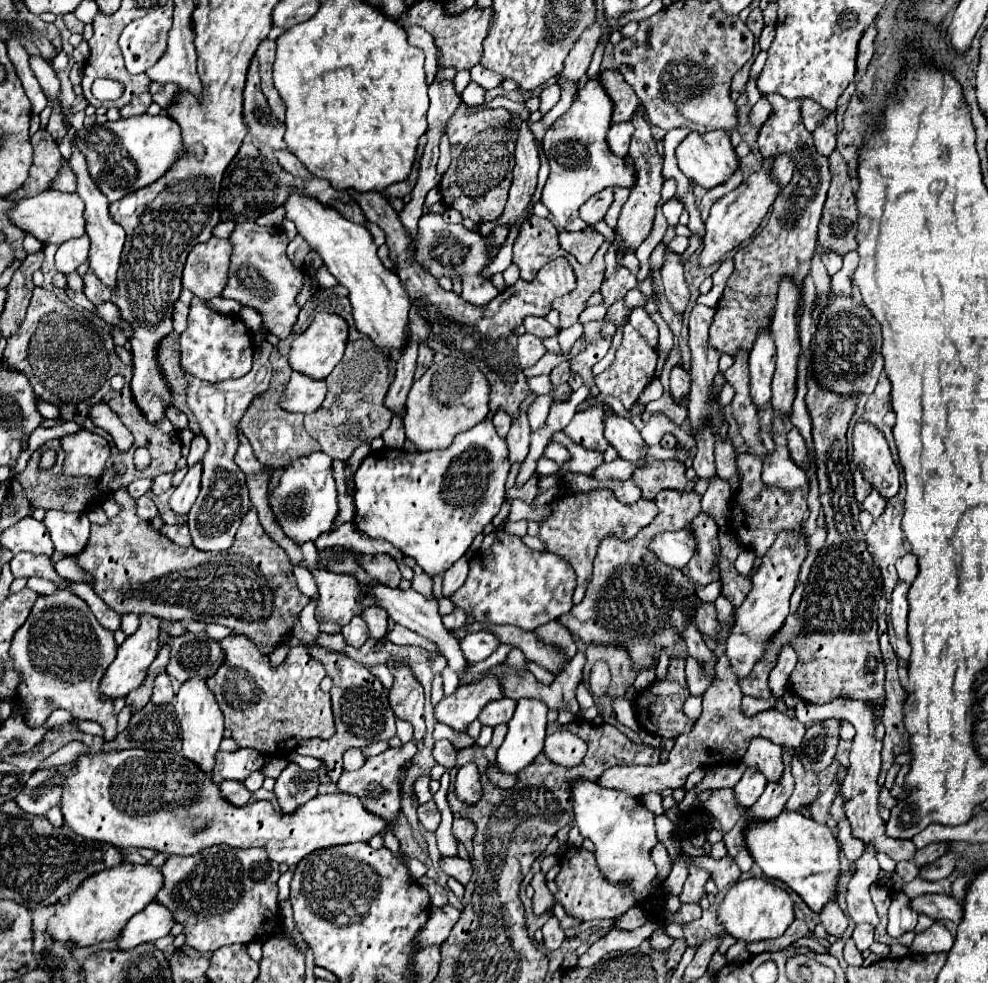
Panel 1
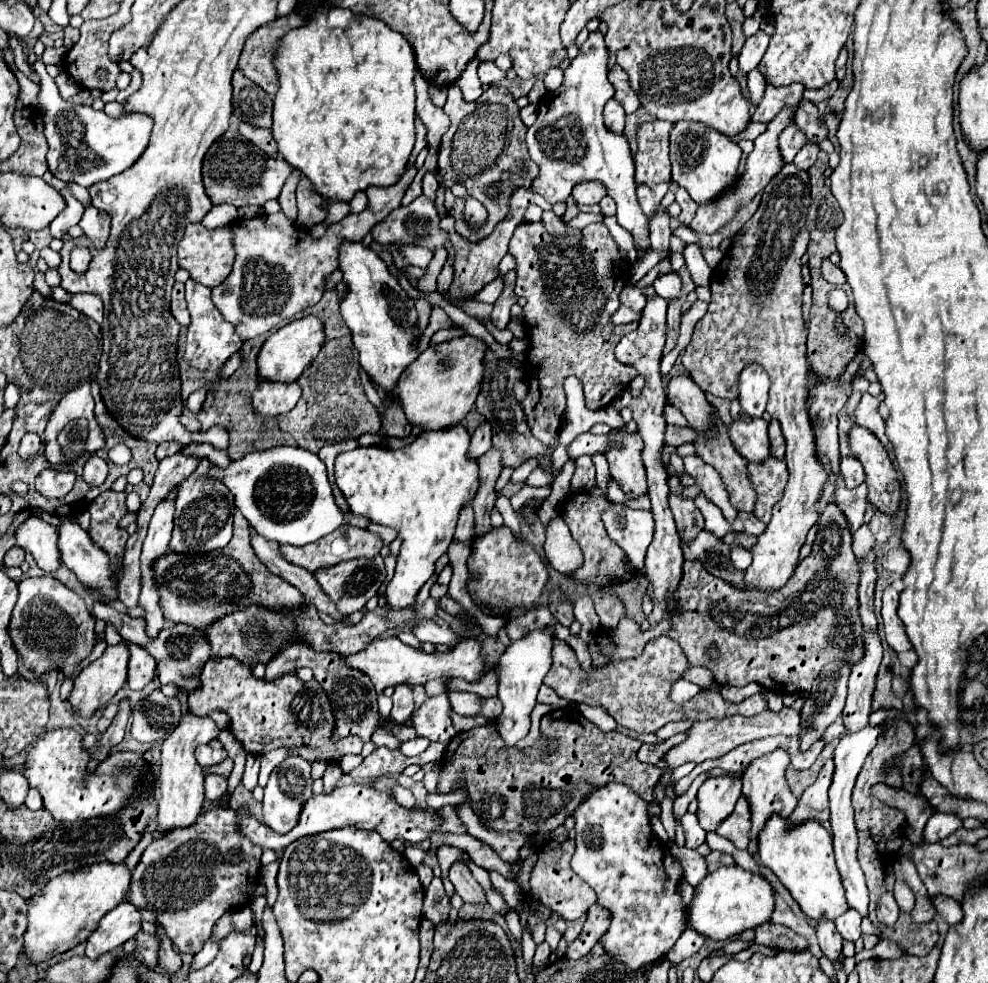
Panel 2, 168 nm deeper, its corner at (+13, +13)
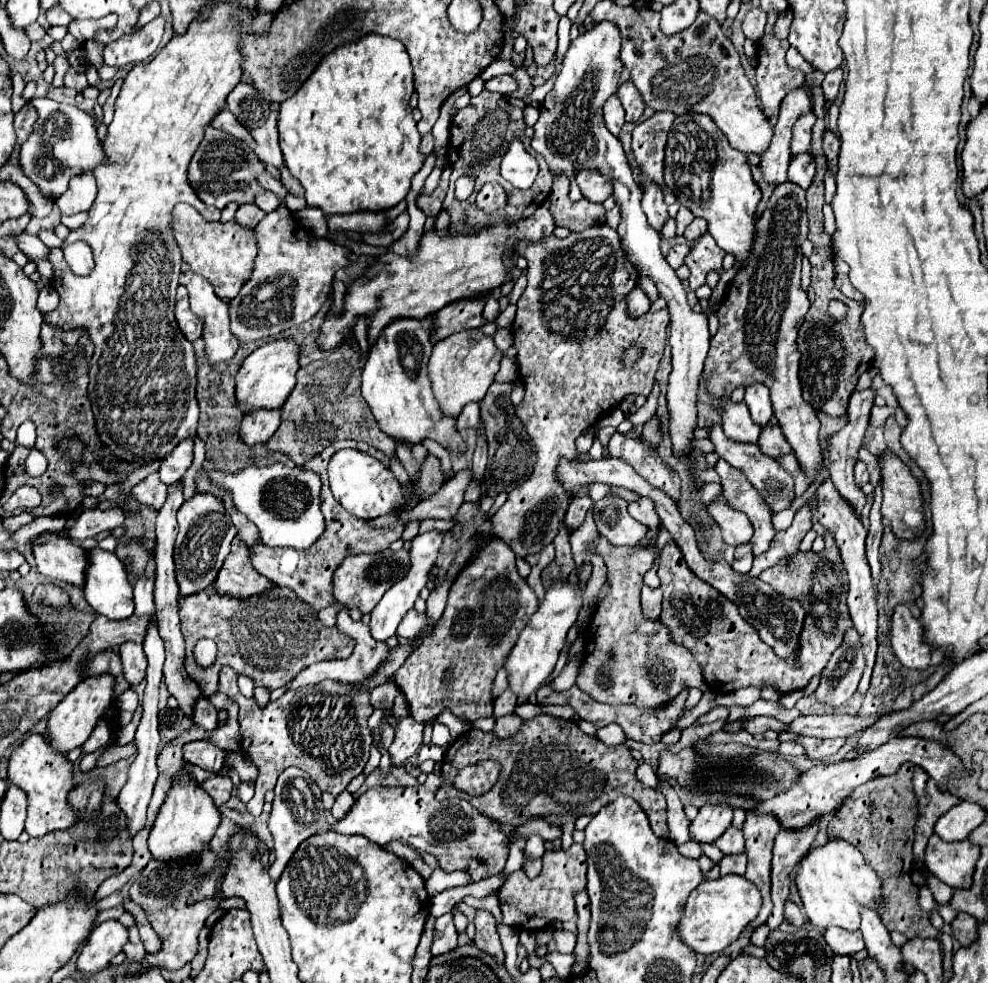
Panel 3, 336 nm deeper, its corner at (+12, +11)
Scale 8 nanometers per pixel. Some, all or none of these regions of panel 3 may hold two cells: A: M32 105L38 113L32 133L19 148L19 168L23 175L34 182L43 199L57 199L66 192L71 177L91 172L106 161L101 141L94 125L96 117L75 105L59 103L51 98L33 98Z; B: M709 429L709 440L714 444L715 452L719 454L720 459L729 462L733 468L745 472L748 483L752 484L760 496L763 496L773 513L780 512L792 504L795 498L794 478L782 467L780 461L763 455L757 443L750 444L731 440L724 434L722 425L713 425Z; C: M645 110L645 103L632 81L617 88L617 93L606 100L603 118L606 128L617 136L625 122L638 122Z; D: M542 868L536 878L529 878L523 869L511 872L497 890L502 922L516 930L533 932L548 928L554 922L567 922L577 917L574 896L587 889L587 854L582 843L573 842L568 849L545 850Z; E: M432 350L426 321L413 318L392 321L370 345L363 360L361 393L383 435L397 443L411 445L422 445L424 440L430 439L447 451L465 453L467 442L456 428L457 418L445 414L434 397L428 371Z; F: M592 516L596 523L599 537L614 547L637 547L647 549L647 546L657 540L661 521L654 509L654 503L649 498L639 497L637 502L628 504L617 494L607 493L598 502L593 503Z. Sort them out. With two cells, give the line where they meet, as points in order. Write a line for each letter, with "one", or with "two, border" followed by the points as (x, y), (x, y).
A: one
B: one
C: two, border (617, 93), (619, 102), (624, 110), (625, 121)
D: one
E: one
F: two, border (629, 504), (627, 511), (646, 530), (645, 534), (638, 541), (638, 545)

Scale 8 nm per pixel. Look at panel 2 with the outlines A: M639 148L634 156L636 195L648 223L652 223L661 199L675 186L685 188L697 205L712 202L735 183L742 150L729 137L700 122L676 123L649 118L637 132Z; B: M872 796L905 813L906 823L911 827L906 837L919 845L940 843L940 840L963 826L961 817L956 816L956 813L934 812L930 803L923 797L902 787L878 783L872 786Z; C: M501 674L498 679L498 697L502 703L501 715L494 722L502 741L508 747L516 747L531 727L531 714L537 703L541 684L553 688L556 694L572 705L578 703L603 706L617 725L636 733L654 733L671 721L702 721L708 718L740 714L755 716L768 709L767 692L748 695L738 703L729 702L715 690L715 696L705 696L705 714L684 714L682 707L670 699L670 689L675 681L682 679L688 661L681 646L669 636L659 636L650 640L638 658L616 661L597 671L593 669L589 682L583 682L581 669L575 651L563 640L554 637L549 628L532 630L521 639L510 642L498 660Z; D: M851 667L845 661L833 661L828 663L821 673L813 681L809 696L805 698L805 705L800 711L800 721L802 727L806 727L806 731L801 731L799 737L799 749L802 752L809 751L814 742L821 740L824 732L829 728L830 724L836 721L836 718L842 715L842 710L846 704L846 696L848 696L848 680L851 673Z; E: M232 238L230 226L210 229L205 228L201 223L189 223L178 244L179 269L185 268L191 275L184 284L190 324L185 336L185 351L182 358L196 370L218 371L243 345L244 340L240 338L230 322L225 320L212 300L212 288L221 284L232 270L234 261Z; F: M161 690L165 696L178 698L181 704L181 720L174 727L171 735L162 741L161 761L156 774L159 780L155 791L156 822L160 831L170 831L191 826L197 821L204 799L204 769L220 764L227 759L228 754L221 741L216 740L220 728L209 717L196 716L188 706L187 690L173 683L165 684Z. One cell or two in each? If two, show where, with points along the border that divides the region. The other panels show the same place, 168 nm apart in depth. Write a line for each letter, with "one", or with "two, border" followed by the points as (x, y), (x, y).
A: two, border (674, 123), (669, 131), (669, 164), (673, 184)
B: two, border (934, 812), (921, 830), (923, 842)
C: two, border (553, 636), (551, 638), (551, 663), (542, 679), (543, 683)
D: one
E: two, border (190, 279), (201, 283), (211, 289)
F: two, border (215, 739), (199, 745), (194, 750), (194, 758), (204, 768)

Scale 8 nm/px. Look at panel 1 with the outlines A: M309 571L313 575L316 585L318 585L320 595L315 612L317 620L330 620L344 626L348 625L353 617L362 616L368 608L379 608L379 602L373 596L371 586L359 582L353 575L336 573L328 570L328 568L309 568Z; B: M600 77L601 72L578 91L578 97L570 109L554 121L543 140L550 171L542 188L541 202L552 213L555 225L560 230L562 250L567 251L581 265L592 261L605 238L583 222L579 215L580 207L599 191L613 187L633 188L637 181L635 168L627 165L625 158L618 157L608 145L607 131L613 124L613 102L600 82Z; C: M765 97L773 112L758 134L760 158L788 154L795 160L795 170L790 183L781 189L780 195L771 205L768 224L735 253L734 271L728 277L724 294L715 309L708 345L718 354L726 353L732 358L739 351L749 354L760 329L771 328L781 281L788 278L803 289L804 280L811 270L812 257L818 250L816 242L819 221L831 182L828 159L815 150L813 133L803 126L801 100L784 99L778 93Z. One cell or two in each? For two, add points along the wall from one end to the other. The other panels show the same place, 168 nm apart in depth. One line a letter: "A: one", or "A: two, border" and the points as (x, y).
A: one
B: two, border (587, 226), (582, 230), (566, 231), (562, 229), (560, 231)
C: one

